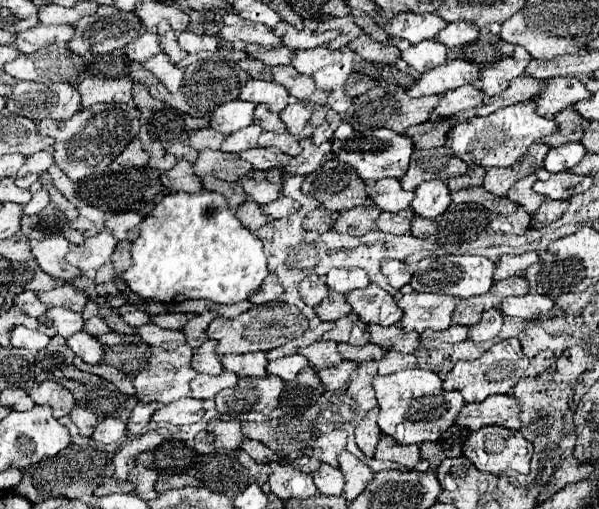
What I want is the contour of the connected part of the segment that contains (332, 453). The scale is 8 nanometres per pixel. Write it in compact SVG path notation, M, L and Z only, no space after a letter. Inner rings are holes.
M337 429L337 431L331 431L327 435L317 437L313 443L313 451L315 451L315 457L319 461L329 463L331 467L339 467L337 455L345 449L345 445L347 445L347 431Z

